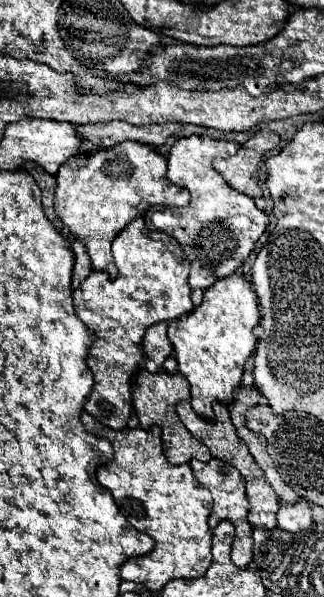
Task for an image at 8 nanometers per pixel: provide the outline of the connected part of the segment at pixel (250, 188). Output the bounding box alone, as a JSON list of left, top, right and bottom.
[214,129,280,199]

